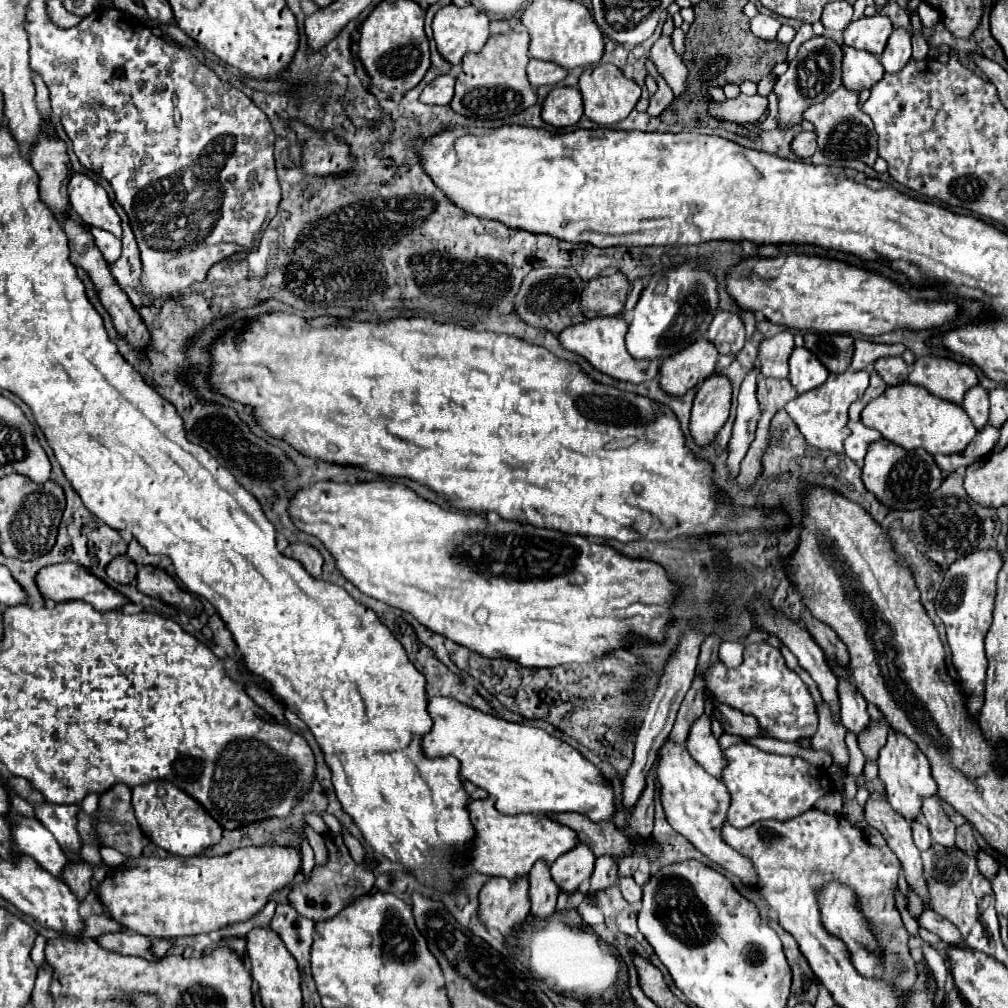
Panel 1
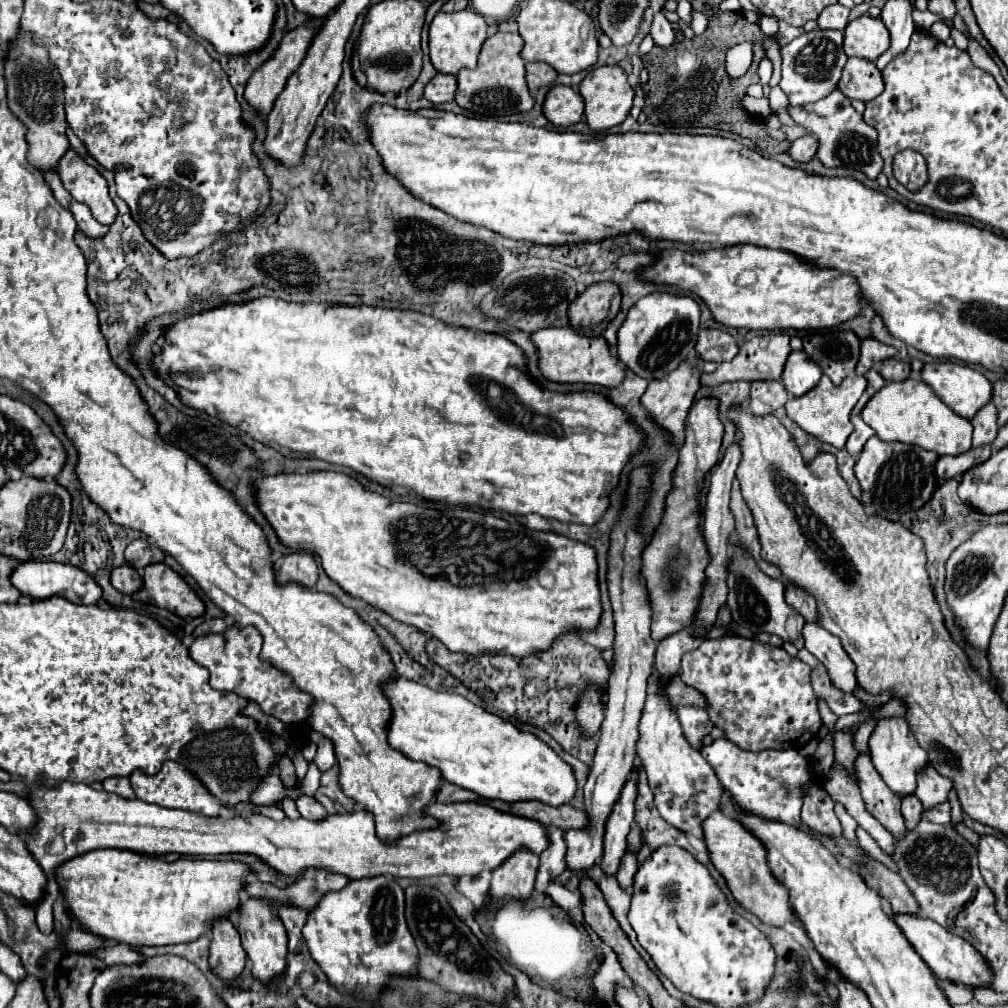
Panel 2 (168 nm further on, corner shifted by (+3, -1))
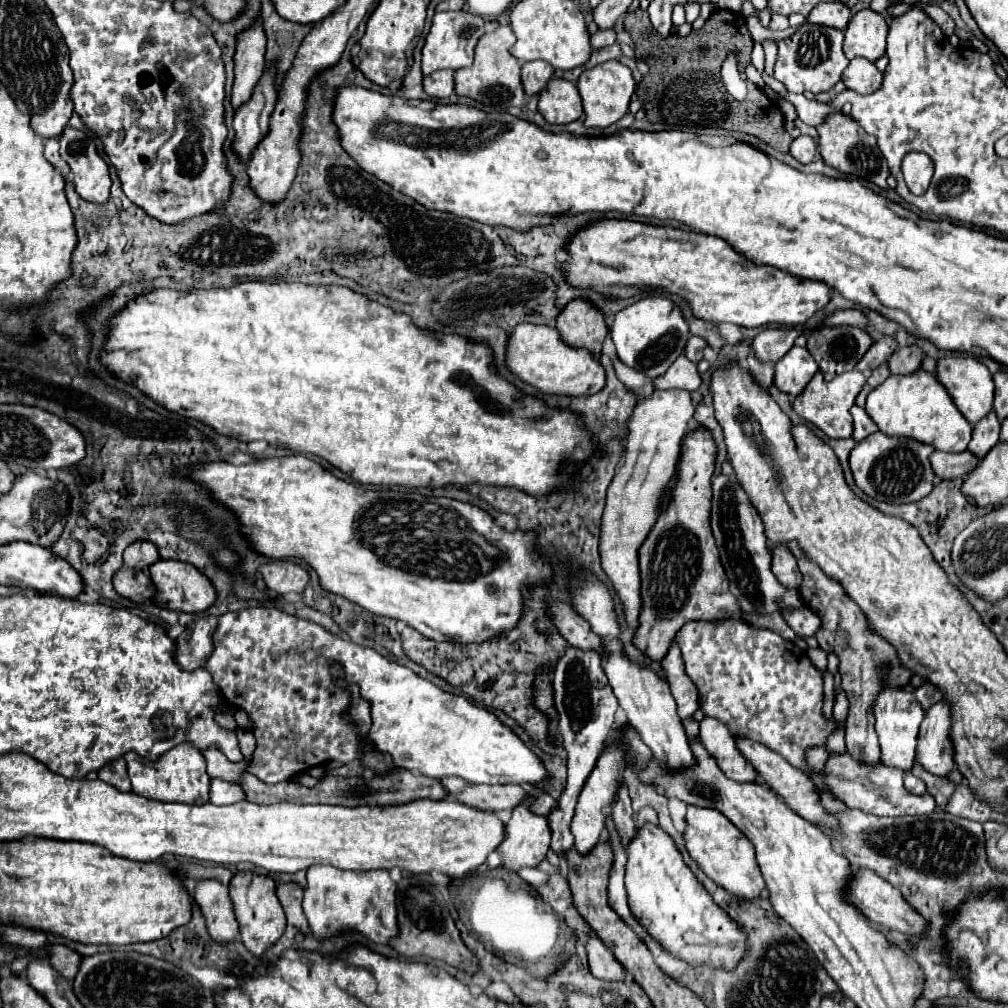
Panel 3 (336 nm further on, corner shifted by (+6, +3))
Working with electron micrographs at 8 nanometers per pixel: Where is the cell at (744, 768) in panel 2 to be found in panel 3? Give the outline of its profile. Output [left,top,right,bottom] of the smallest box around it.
[699,717,757,781]

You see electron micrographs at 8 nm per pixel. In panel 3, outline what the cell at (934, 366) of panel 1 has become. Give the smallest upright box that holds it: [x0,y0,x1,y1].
[937,357,993,425]

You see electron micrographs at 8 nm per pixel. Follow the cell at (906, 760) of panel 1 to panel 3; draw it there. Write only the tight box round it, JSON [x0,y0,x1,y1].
[875,687,925,771]

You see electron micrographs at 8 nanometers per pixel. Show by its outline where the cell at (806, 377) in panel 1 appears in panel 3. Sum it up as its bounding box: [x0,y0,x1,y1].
[775,347,817,395]

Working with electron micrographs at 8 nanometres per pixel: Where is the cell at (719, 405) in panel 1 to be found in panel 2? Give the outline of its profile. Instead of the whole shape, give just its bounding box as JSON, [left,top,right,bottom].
[642,397,724,643]

